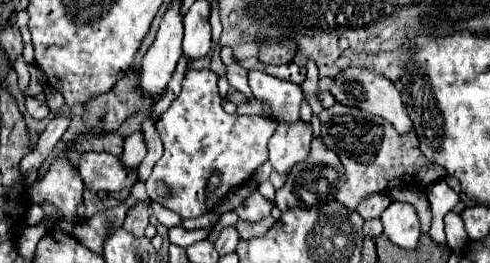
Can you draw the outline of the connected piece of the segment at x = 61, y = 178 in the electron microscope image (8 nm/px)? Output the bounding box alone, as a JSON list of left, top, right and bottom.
[28,157,84,233]

